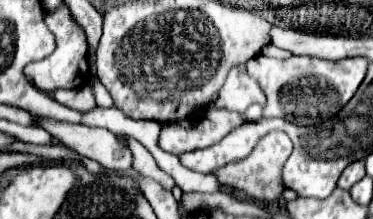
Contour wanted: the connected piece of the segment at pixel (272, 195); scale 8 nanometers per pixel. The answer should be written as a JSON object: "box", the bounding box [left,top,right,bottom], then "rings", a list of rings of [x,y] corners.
{"box":[214,132,292,203],"rings":[[[272,132],[271,135],[267,134],[259,141],[248,159],[240,161],[240,163],[230,163],[230,165],[218,169],[214,175],[222,183],[226,183],[238,191],[246,191],[254,199],[262,199],[262,201],[272,203],[272,201],[278,201],[284,193],[282,167],[284,167],[290,153],[292,153],[292,141],[289,137],[283,132]]]}

